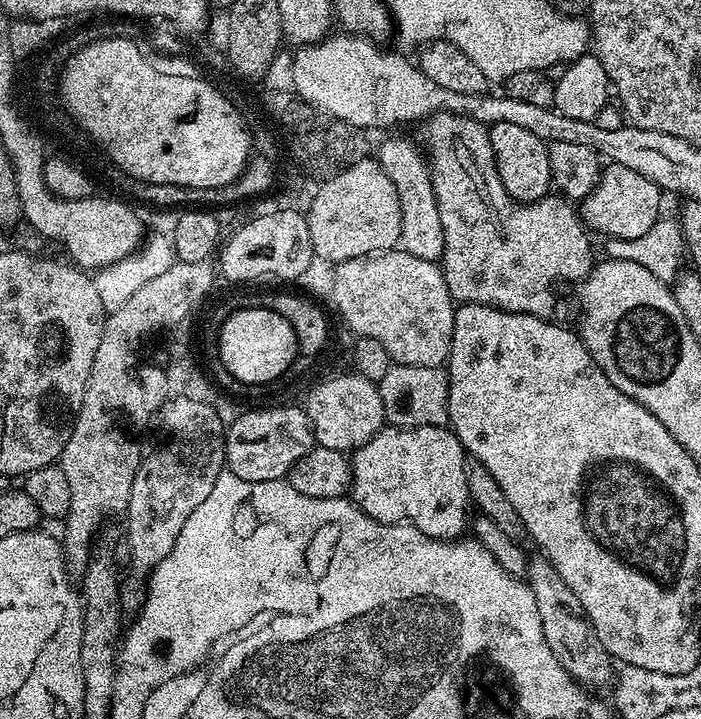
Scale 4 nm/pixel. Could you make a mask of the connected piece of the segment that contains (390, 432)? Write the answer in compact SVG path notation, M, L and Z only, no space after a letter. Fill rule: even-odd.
M385 426L370 442L351 453L350 463L351 499L370 518L383 524L407 522L435 540L454 540L465 535L470 524L466 484L470 460L451 427Z

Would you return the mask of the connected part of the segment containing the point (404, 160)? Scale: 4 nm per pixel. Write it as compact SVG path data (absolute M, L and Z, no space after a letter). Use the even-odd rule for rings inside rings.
M392 136L389 140L381 142L378 159L382 170L386 170L386 178L394 182L394 190L398 190L398 206L402 206L402 234L399 247L414 254L414 258L439 261L444 255L442 218L438 202L434 198L432 169L425 153L418 147L417 141L415 144L404 136Z

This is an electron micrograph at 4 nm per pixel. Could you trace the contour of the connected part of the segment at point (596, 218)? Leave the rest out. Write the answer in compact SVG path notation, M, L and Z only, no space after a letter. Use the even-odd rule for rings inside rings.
M609 163L601 171L600 181L594 190L579 205L580 219L593 233L601 232L604 236L613 236L620 242L631 242L642 238L661 219L660 196L662 190L650 178L630 170L630 166Z

